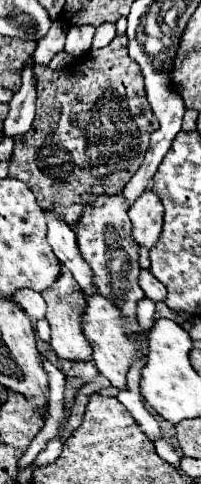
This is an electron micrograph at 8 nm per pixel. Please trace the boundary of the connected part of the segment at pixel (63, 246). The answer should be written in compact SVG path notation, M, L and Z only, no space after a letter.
M44 211L44 215L48 221L50 247L54 249L54 253L58 253L58 259L74 275L74 279L80 283L82 291L86 295L96 295L98 289L94 285L94 271L90 269L90 265L80 255L74 229L70 229L64 221L58 221L50 211Z

